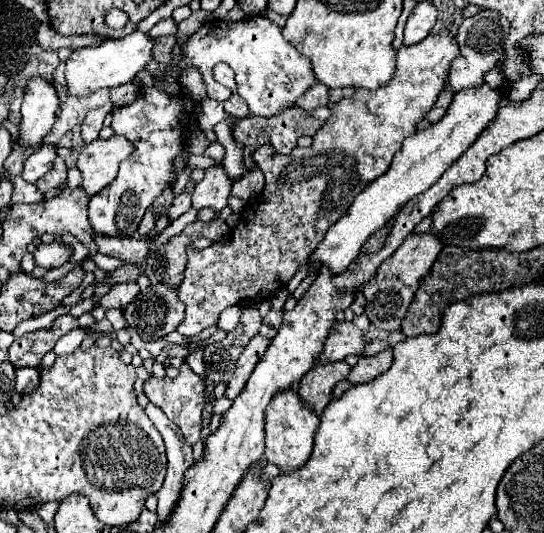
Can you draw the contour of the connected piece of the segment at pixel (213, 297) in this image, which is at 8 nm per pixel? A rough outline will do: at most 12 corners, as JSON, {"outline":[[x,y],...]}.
{"outline":[[450,29],[334,103],[224,245],[186,247],[176,329],[286,287],[446,85]]}

